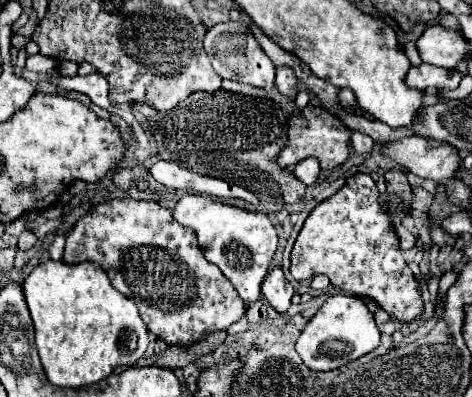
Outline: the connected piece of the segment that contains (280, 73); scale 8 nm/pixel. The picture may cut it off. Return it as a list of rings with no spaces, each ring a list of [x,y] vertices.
[[[277,67],[275,87],[285,97],[295,97],[297,95],[297,77],[295,77],[291,67]]]

